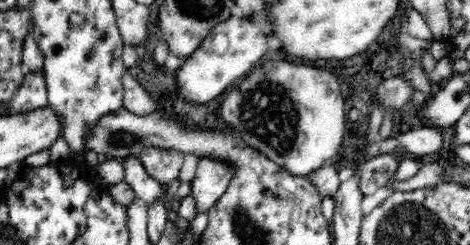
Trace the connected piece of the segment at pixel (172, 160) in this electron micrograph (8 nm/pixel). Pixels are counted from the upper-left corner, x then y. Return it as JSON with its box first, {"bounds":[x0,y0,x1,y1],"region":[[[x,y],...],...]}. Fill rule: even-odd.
{"bounds":[137,146,184,185],"region":[[[154,146],[145,147],[137,154],[146,174],[161,185],[179,178],[178,174],[181,172],[183,156],[184,153],[175,149],[160,149]]]}

